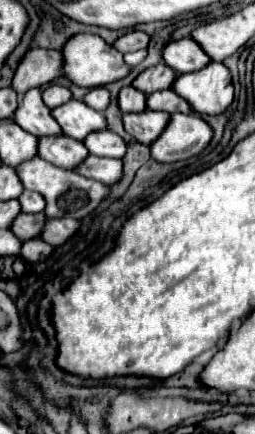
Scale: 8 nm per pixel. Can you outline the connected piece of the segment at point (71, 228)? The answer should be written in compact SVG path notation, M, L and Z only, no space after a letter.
M46 219L46 225L42 229L42 239L52 245L58 247L62 243L66 243L80 227L80 221L76 219Z

